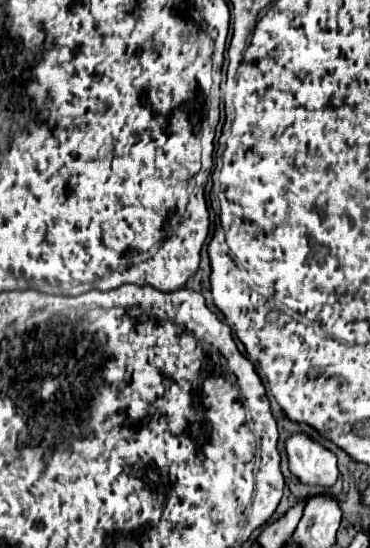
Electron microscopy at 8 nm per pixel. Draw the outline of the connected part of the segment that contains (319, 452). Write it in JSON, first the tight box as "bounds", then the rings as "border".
{"bounds":[285,434,337,488],"border":[[[295,434],[285,444],[291,472],[307,486],[331,488],[337,478],[337,458],[305,434]]]}

